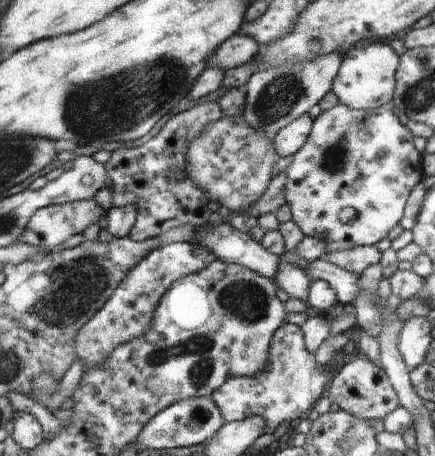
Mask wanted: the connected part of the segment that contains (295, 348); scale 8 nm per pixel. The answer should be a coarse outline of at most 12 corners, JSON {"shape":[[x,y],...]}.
{"shape":[[301,326],[273,335],[266,369],[212,392],[226,422],[259,415],[265,433],[310,411],[316,369]]}

